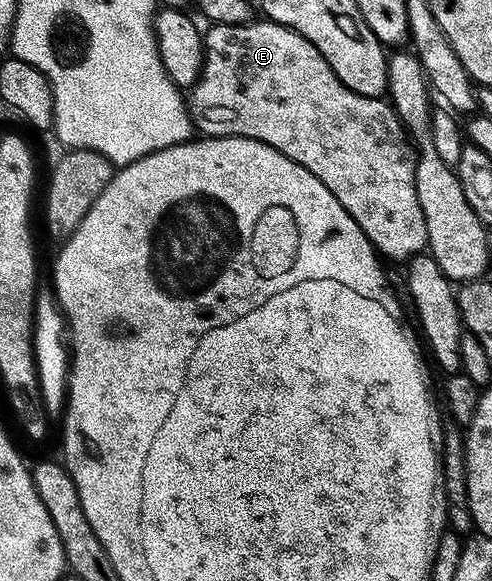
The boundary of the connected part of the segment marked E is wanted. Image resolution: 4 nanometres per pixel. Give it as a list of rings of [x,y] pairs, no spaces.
[[[273,22],[258,23],[215,24],[208,28],[209,31],[205,31],[203,65],[199,71],[197,82],[189,89],[186,98],[187,112],[190,114],[193,127],[197,131],[199,129],[201,131],[199,133],[208,138],[234,136],[264,142],[268,146],[272,146],[272,150],[280,150],[280,154],[284,154],[288,158],[292,158],[292,162],[304,166],[304,170],[308,170],[308,174],[316,174],[316,178],[320,178],[320,182],[324,182],[324,186],[328,186],[328,190],[332,190],[336,202],[340,202],[340,206],[344,206],[344,210],[348,210],[348,214],[360,226],[360,230],[364,230],[364,234],[374,245],[374,251],[378,253],[379,257],[385,258],[387,261],[390,259],[409,262],[413,256],[423,255],[428,248],[428,226],[424,222],[424,210],[420,210],[420,198],[416,198],[416,170],[414,169],[416,149],[406,129],[402,127],[402,121],[399,120],[398,113],[394,111],[394,105],[376,96],[365,96],[348,90],[348,86],[344,86],[344,82],[340,82],[340,78],[336,78],[336,74],[332,70],[332,66],[328,66],[324,54],[320,54],[320,50],[316,50],[316,46],[312,46],[312,42],[308,42],[308,38],[304,38],[293,28],[286,28],[283,24]]]

